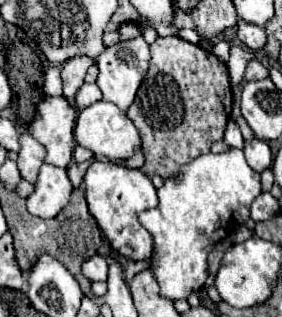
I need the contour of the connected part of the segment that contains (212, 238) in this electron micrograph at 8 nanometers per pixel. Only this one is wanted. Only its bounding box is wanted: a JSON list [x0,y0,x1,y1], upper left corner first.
[140,147,260,299]

